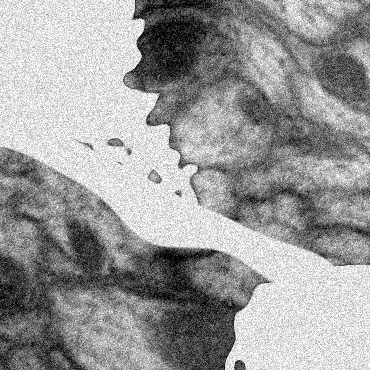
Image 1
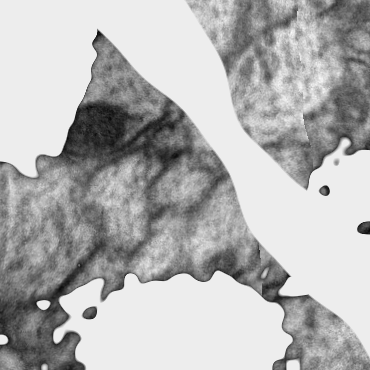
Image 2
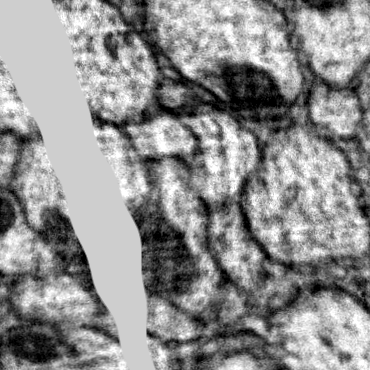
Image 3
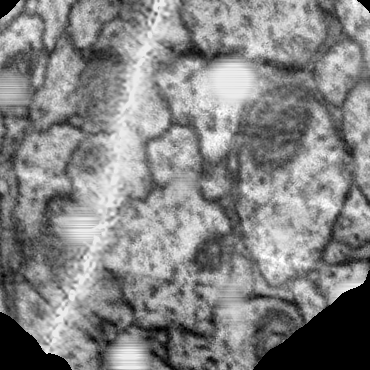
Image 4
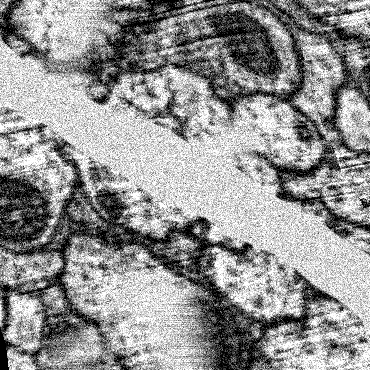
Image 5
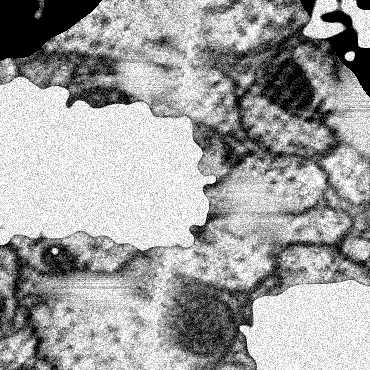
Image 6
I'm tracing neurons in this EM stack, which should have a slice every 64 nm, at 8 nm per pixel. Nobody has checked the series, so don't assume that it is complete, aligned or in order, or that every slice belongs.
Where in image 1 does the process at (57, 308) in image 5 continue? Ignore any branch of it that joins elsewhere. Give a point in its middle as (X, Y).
(60, 362)

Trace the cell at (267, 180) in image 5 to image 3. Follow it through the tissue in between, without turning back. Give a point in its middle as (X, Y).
(159, 137)

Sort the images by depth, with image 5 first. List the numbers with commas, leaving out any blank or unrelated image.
5, 6, 1, 4, 2, 3

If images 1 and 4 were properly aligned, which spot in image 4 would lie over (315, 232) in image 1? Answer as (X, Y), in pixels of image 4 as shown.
(196, 39)

